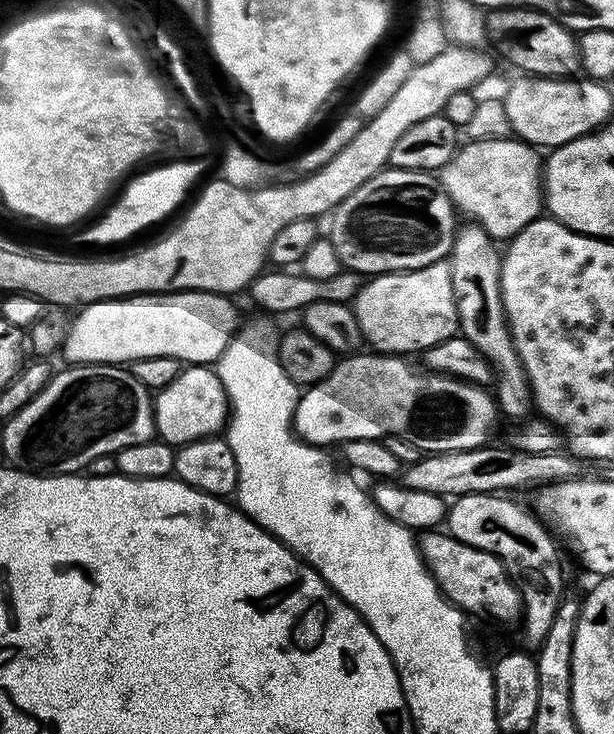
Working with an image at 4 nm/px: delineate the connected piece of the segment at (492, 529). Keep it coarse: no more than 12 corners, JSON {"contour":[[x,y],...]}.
{"contour":[[459,496],[446,524],[503,561],[538,646],[562,601],[554,544],[531,511]]}

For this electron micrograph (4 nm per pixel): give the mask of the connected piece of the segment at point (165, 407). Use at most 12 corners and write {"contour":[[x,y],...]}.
{"contour":[[188,366],[154,396],[156,436],[215,437],[230,416],[216,371]]}

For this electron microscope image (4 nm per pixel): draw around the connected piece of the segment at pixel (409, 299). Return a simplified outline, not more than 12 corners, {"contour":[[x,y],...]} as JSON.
{"contour":[[447,259],[373,275],[356,295],[377,353],[435,349],[458,328]]}

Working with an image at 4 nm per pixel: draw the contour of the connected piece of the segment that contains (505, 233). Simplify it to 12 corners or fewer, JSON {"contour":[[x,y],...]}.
{"contour":[[473,140],[440,169],[461,217],[511,241],[545,207],[542,156]]}

